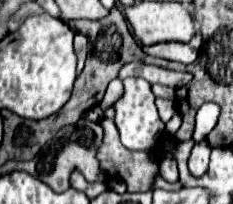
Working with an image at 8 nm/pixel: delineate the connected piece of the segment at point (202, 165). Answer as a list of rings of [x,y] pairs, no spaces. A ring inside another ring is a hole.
[[[206,139],[198,141],[190,153],[190,159],[188,159],[188,171],[196,177],[202,177],[208,169],[208,157],[210,157],[210,145]]]

